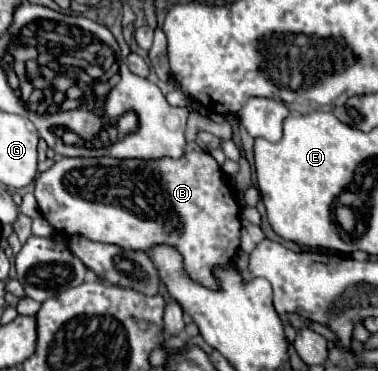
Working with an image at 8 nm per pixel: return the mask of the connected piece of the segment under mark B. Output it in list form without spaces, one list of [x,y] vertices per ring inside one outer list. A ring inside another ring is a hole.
[[[185,152],[183,158],[173,160],[173,158],[161,158],[157,162],[141,162],[141,160],[113,160],[113,158],[61,158],[59,162],[55,162],[47,172],[39,174],[35,178],[35,198],[39,204],[41,214],[47,218],[47,222],[57,228],[57,232],[61,232],[63,236],[73,236],[73,234],[81,234],[89,240],[95,242],[113,242],[117,246],[129,246],[129,250],[145,250],[149,252],[149,246],[153,246],[153,242],[173,242],[173,246],[177,246],[177,250],[181,250],[183,260],[185,260],[185,270],[187,274],[201,282],[203,286],[209,288],[217,288],[219,282],[213,278],[213,266],[221,266],[233,260],[235,252],[239,250],[239,240],[241,240],[241,222],[239,222],[239,206],[235,200],[235,192],[231,186],[227,186],[225,176],[219,168],[219,164],[205,152]]]

